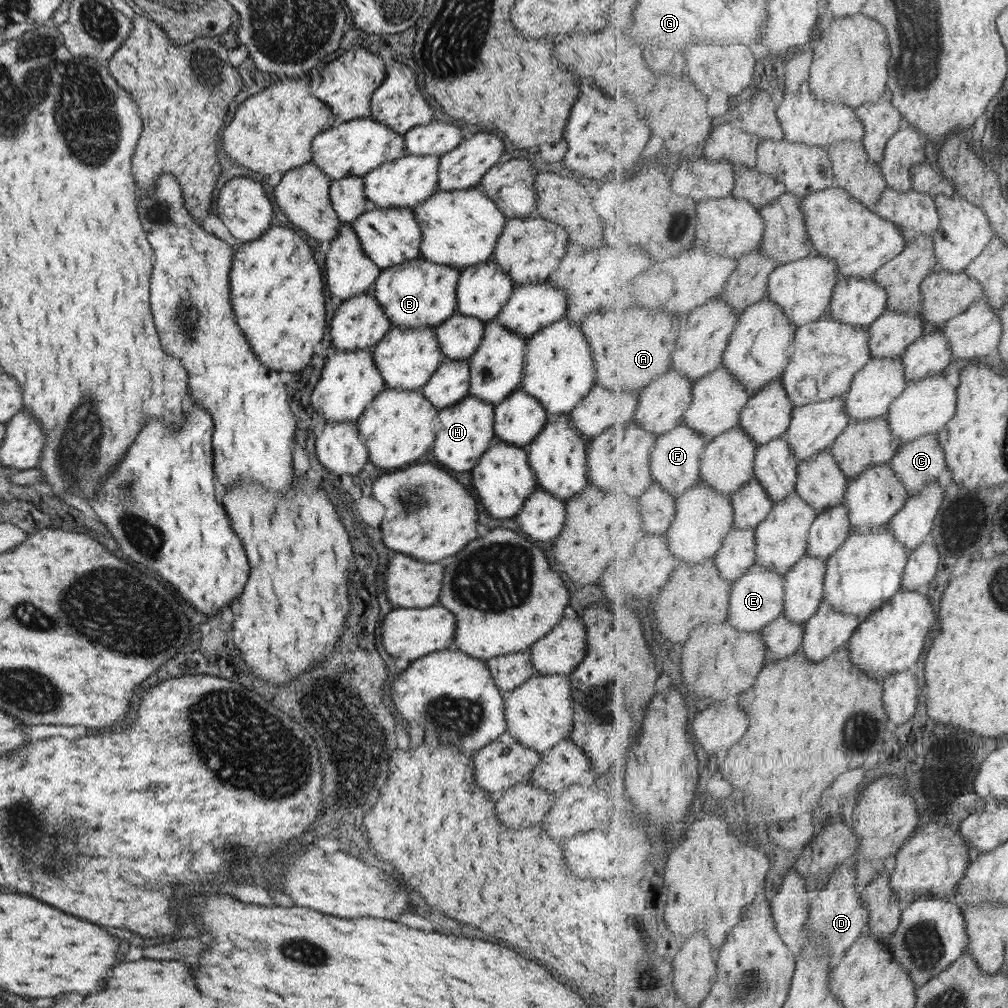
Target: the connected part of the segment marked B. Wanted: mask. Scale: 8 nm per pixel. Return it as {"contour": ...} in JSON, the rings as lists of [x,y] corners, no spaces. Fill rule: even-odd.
{"contour":[[[418,256],[381,270],[371,286],[371,292],[393,327],[434,328],[456,312],[459,272],[458,268],[435,264]]]}

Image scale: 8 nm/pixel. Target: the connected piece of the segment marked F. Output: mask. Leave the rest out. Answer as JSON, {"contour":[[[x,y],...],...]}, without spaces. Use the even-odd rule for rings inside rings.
{"contour":[[[682,422],[672,431],[666,432],[657,439],[656,447],[652,452],[652,475],[657,483],[661,483],[675,498],[679,498],[691,490],[702,480],[701,459],[709,440],[698,430]]]}

